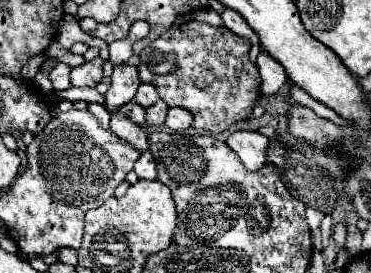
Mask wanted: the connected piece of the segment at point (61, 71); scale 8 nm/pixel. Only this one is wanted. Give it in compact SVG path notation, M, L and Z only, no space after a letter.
M57 64L57 66L51 70L49 78L51 78L55 90L67 90L67 88L71 88L69 72L71 72L71 68L69 68L67 64Z

